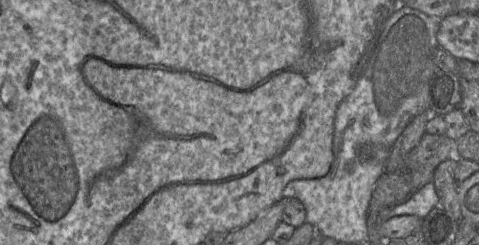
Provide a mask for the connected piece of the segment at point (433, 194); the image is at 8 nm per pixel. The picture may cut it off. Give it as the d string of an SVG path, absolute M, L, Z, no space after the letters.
M432 180L416 191L408 201L380 215L382 222L401 215L415 215L423 219L436 206L440 206L440 200Z

